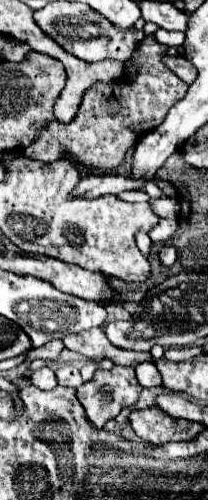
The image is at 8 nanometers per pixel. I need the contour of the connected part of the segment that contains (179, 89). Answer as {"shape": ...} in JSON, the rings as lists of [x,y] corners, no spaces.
{"shape":[[[146,35],[134,49],[132,57],[124,63],[126,69],[136,69],[130,79],[96,83],[86,89],[74,119],[70,123],[50,121],[48,125],[44,125],[44,129],[40,129],[32,145],[28,145],[28,149],[22,149],[22,153],[44,163],[68,159],[76,165],[82,177],[92,175],[92,167],[102,171],[118,169],[126,153],[136,147],[140,137],[144,137],[144,133],[148,133],[150,129],[162,125],[168,109],[188,91],[188,85],[164,65],[162,59],[166,53],[166,45],[158,43],[154,35]]]}

